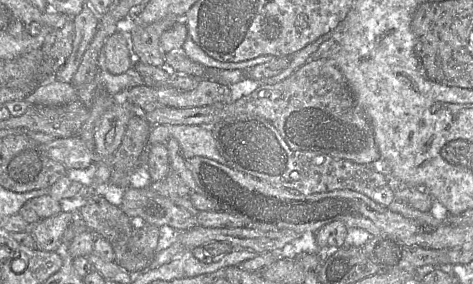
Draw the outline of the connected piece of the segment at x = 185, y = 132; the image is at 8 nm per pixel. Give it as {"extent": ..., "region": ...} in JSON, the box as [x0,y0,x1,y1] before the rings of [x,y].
{"extent":[148,124,228,166],"region":[[[184,124],[152,126],[148,145],[165,144],[170,138],[176,139],[186,158],[206,157],[228,166],[216,148],[210,127]]]}

